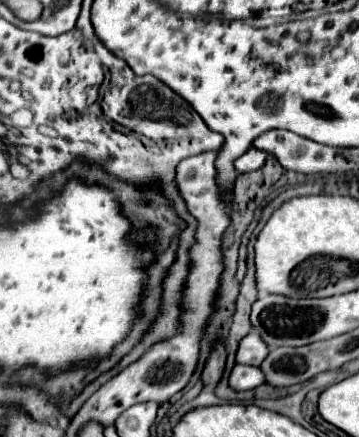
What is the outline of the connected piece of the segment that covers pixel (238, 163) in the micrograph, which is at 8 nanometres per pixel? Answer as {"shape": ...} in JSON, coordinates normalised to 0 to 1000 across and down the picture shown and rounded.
{"shape":[[[691,341],[674,359],[663,359],[657,368],[652,368],[652,382],[657,382],[657,391],[663,396],[696,396],[696,391],[719,391],[719,387],[730,387],[735,382],[735,373],[741,373],[741,364],[747,364],[747,355],[735,350],[735,346],[724,346],[724,341]]]}

